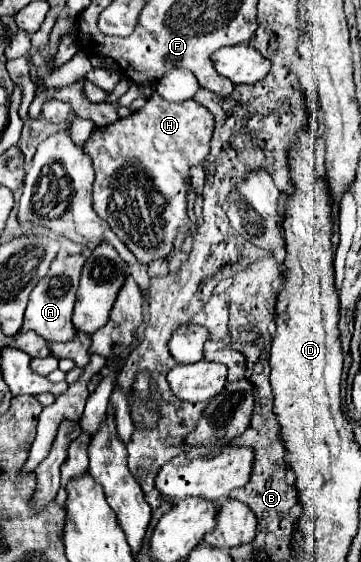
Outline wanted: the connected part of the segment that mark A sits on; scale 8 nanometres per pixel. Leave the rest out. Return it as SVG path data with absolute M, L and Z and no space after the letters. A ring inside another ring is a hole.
M73 254L73 256L57 258L51 264L49 274L31 292L31 298L29 298L29 304L25 310L25 322L21 328L23 332L35 330L45 340L55 340L55 342L67 342L75 336L75 328L71 324L71 314L73 314L75 292L79 288L79 276L81 276L83 262L85 262L85 258L81 254Z

